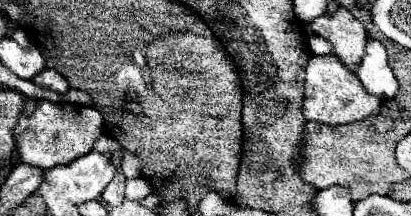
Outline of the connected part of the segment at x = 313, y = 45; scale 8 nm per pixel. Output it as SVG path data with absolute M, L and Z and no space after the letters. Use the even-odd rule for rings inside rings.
M311 36L309 38L309 48L311 48L313 54L319 54L319 56L333 54L333 46L325 38L321 38L321 36Z

